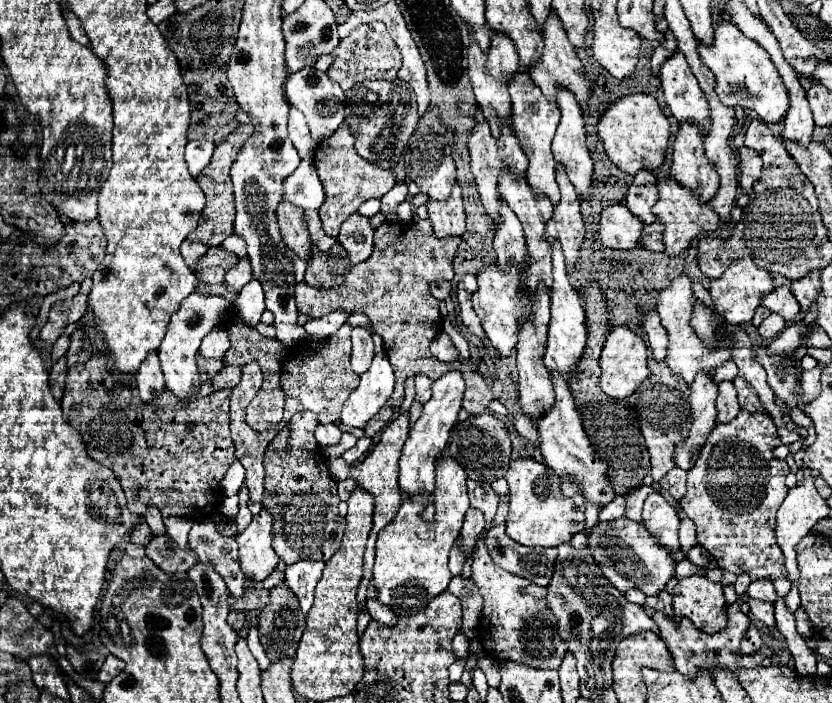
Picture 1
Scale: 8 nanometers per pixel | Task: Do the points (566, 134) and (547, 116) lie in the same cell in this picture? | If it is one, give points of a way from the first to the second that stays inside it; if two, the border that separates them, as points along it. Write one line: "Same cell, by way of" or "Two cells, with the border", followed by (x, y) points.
Two cells, with the border (555, 101), (560, 109), (561, 118), (551, 149), (559, 165)

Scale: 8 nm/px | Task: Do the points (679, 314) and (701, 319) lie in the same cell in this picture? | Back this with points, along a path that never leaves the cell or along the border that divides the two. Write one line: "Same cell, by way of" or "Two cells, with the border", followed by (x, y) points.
Two cells, with the border (697, 299), (694, 302), (692, 317), (690, 318), (692, 330), (710, 352), (720, 350), (731, 352)

